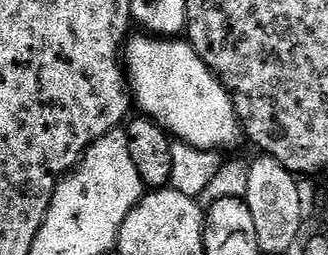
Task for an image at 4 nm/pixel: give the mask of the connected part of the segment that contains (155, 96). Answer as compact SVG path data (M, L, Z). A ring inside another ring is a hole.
M165 36L130 37L123 47L123 66L127 71L127 85L132 101L142 115L153 119L162 126L166 134L178 143L185 143L196 149L220 151L220 146L233 146L243 131L237 121L231 96L221 86L217 75L207 68L207 64L185 40L170 40Z

